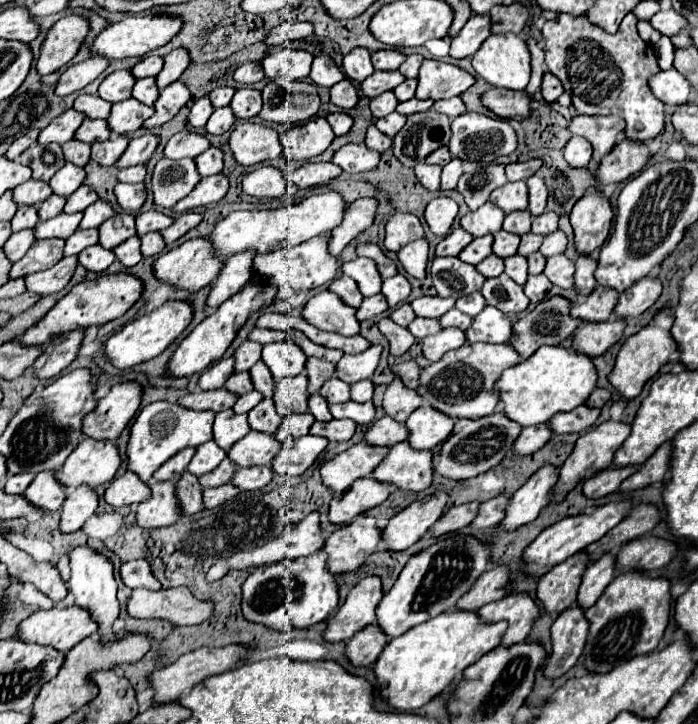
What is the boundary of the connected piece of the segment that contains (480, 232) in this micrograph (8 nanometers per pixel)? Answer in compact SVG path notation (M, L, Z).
M488 201L480 209L466 213L460 219L460 225L468 233L472 233L474 237L484 237L488 233L500 231L502 229L502 221L504 221L504 211L494 207L494 203Z

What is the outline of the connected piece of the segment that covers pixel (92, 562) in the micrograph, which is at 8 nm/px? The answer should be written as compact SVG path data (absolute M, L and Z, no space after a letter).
M80 545L70 553L70 567L72 567L72 577L70 577L70 593L74 595L76 603L92 613L92 617L98 621L100 629L100 639L110 641L112 639L112 623L118 617L118 601L116 601L116 581L114 581L114 565L112 561L94 551L92 547Z

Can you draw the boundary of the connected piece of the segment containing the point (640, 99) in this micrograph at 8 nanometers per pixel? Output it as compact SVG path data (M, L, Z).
M628 13L624 21L620 23L620 29L612 35L602 31L602 27L594 27L590 23L588 15L560 15L554 21L548 21L542 27L544 43L546 43L546 65L550 73L554 73L562 85L564 91L570 93L572 103L578 113L584 115L620 115L626 121L625 134L628 139L634 141L650 141L664 129L664 103L654 97L654 93L648 87L648 79L654 77L660 71L656 51L652 43L642 41L636 29L636 15Z

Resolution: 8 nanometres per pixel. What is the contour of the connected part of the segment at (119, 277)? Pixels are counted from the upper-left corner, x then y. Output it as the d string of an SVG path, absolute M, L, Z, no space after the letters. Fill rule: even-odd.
M102 273L100 277L92 279L92 281L84 281L78 283L76 287L72 287L72 291L68 295L64 295L48 313L46 317L36 323L34 327L30 327L20 341L26 345L44 345L50 337L78 329L78 327L90 327L90 325L104 325L112 319L122 317L144 293L144 281L136 275L130 273L116 273L116 275L106 275Z

